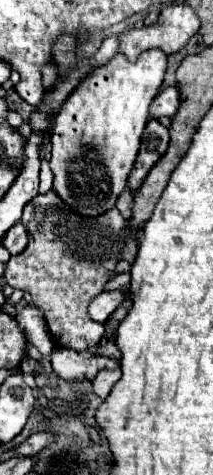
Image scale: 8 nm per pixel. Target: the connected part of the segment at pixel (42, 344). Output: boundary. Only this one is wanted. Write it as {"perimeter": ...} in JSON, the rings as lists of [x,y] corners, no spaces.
{"perimeter":[[[26,306],[22,312],[16,314],[16,322],[20,324],[20,328],[24,330],[26,334],[26,340],[32,342],[40,354],[48,356],[54,348],[52,340],[50,340],[50,334],[48,334],[48,328],[46,328],[46,322],[42,318],[42,312],[36,308],[36,306]]]}

